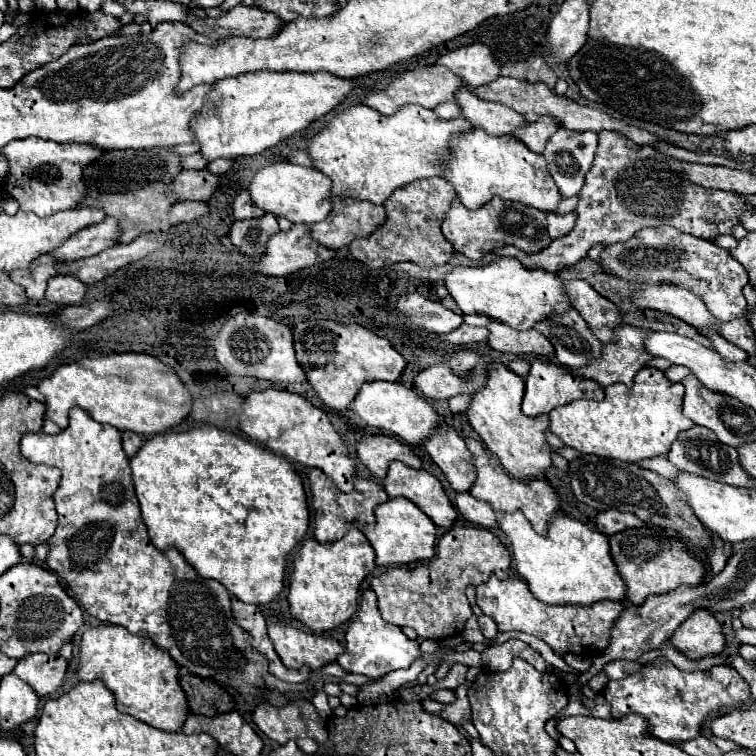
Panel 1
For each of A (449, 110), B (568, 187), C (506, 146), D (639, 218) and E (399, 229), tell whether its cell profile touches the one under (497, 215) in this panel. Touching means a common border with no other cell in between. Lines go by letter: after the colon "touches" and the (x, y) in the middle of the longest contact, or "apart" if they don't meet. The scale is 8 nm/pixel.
A: apart
B: apart
C: touches (502, 199)
D: touches (522, 250)
E: touches (442, 224)

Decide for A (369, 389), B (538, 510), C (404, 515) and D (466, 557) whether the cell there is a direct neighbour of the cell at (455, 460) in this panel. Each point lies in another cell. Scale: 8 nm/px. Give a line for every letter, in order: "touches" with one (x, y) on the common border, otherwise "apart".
A: touches (433, 432)
B: touches (473, 464)
C: apart
D: apart

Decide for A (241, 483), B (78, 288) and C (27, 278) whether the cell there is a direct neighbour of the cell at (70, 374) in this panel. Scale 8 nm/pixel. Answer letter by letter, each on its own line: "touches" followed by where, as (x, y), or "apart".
A: touches (152, 434)
B: apart
C: apart

